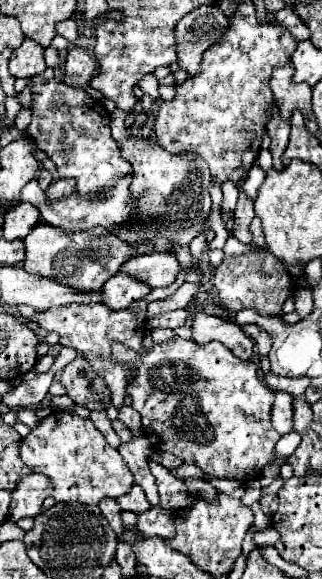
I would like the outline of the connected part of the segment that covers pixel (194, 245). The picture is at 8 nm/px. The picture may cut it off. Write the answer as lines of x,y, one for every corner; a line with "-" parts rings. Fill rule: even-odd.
205,231
199,233
191,243
189,243
189,251
191,251
191,257
193,257
193,265
191,267
181,267
181,273
177,275
177,279
173,281
173,285
167,285
167,287
153,287
151,293
133,303
131,307
127,309
121,309
121,311
111,311
107,309
103,303
89,303
89,305
65,305
65,307
59,307
59,309
49,309
49,311
35,311
29,306
20,306
20,312
22,317
27,321
33,321
37,323
43,331
53,331
53,333
59,333
61,337
61,345
63,347
71,347
75,349
79,355
83,355
89,365
93,365
95,373
105,379
105,383
109,385
109,391
111,391
111,405
121,409
123,407
123,399
127,395
127,385
129,381
133,379
135,375
135,367
129,365
129,363
117,363
113,361
113,355
111,355
111,347
113,343
123,343
125,347
133,349
133,351
141,351
143,347
143,338
147,333
146,329
146,309
147,303
155,301
155,299
163,299
163,297
169,297
173,295
185,281
187,281
187,273
197,269
199,267
199,261
203,257
203,251
205,251
205,245
207,245
207,237
205,237

